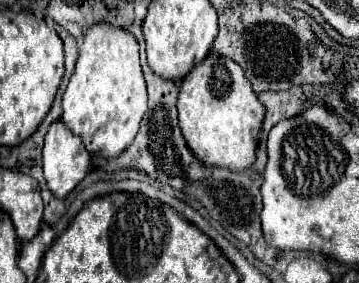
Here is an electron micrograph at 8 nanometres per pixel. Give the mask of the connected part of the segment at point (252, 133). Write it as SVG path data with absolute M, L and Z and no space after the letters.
M208 54L184 78L178 94L178 124L194 156L206 166L244 170L254 162L264 106L256 98L244 70L230 58Z

